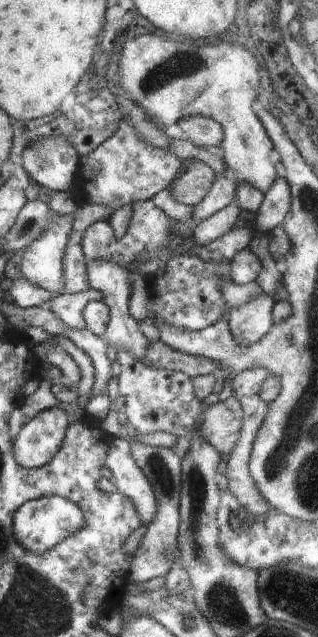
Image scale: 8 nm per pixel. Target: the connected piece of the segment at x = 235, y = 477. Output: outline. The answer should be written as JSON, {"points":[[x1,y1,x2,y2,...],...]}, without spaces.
{"points":[[262,402,262,414,254,414,254,420,243,420,236,447,232,448,226,458,228,468,225,474,227,490,236,496,244,508,248,508,248,512,260,516,266,514,271,507,262,496,258,484,250,476,249,461,256,434,266,417,266,408,269,406]]}

